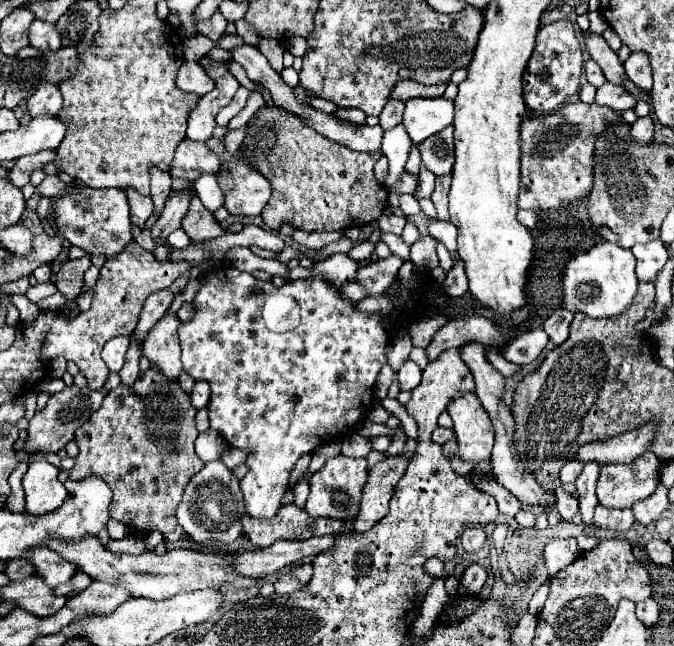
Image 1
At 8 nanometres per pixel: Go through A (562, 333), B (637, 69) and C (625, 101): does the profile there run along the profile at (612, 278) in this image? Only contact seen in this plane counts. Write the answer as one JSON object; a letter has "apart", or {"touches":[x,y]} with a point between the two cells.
{"A":{"touches":[569,310]},"B":"apart","C":"apart"}

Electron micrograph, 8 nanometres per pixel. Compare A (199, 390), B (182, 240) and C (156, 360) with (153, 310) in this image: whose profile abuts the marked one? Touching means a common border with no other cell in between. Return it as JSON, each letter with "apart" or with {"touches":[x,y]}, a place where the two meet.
{"A":"apart","B":"apart","C":{"touches":[152,327]}}

